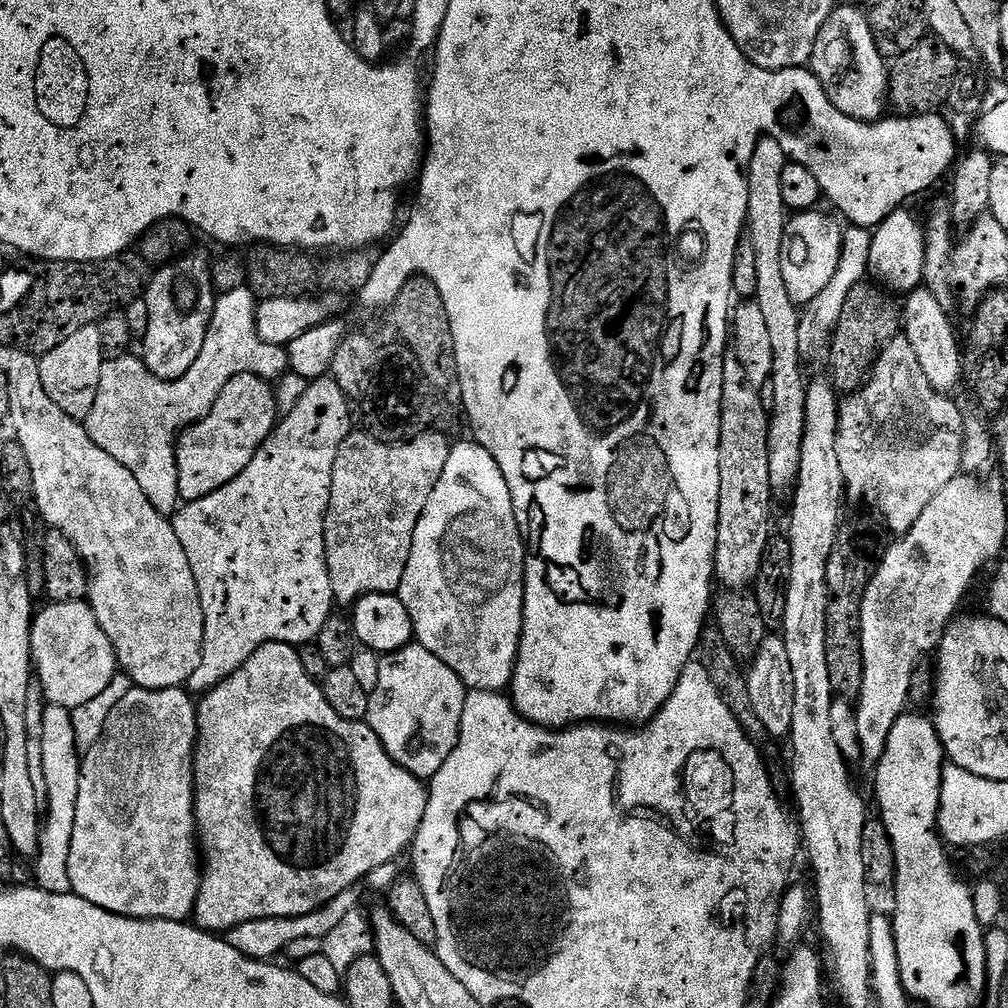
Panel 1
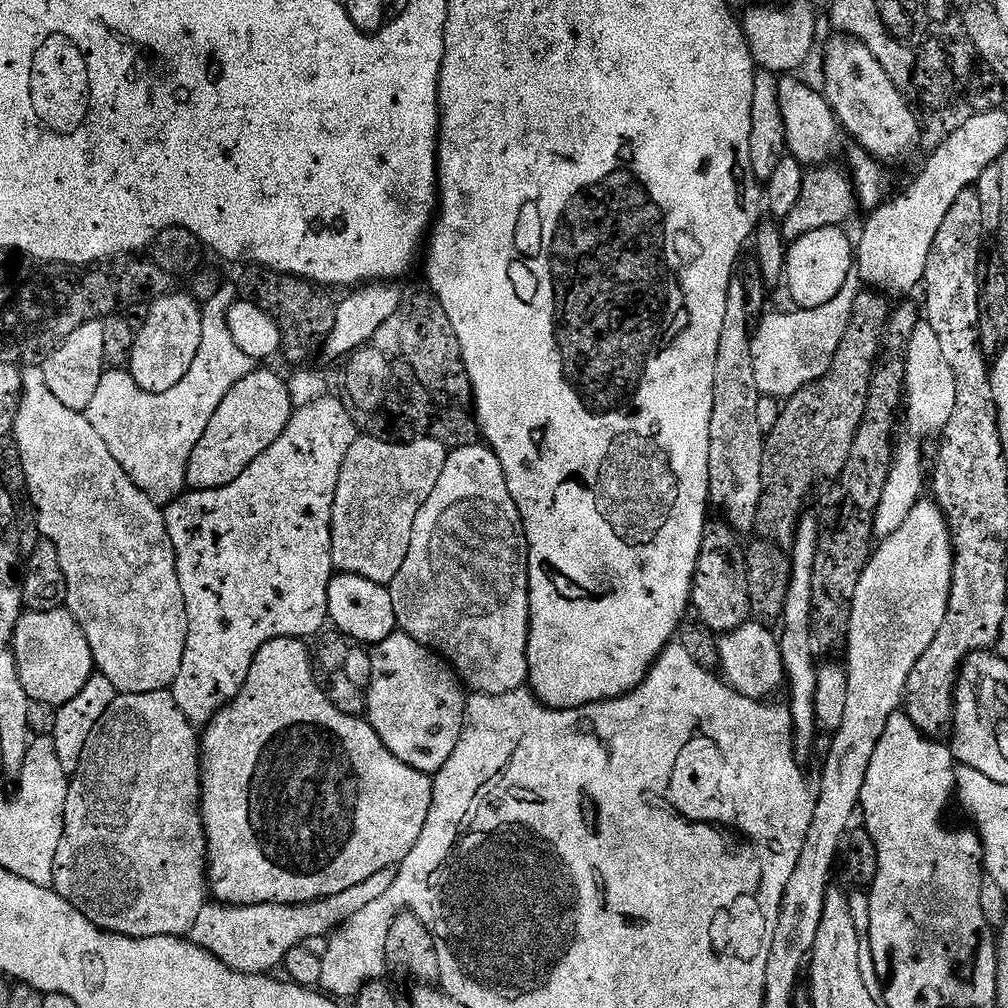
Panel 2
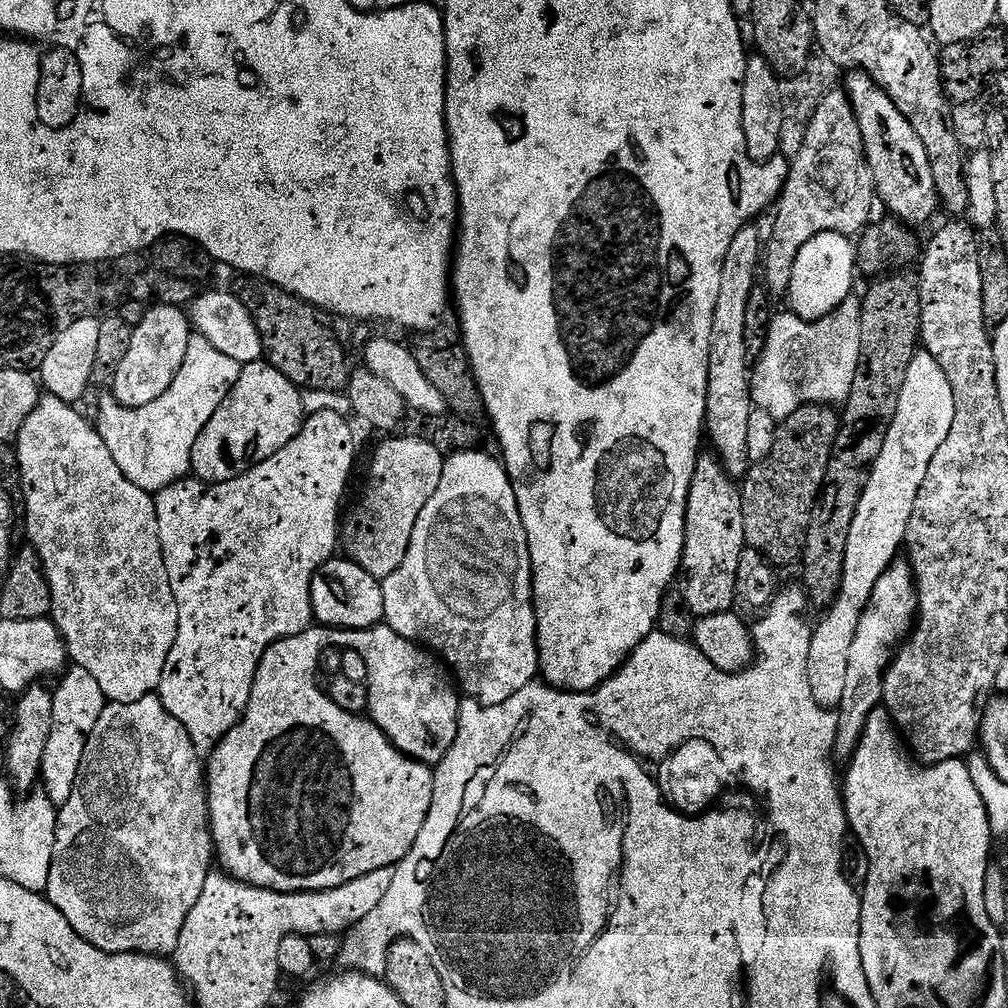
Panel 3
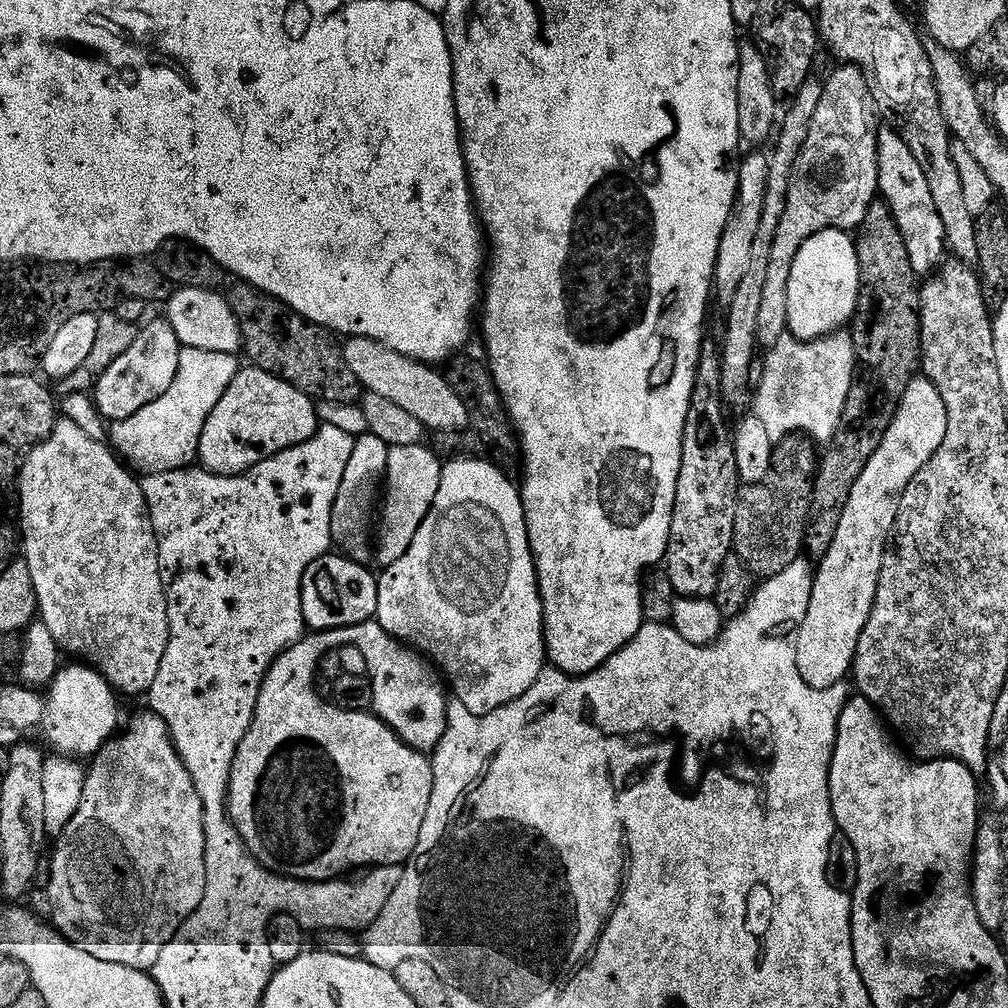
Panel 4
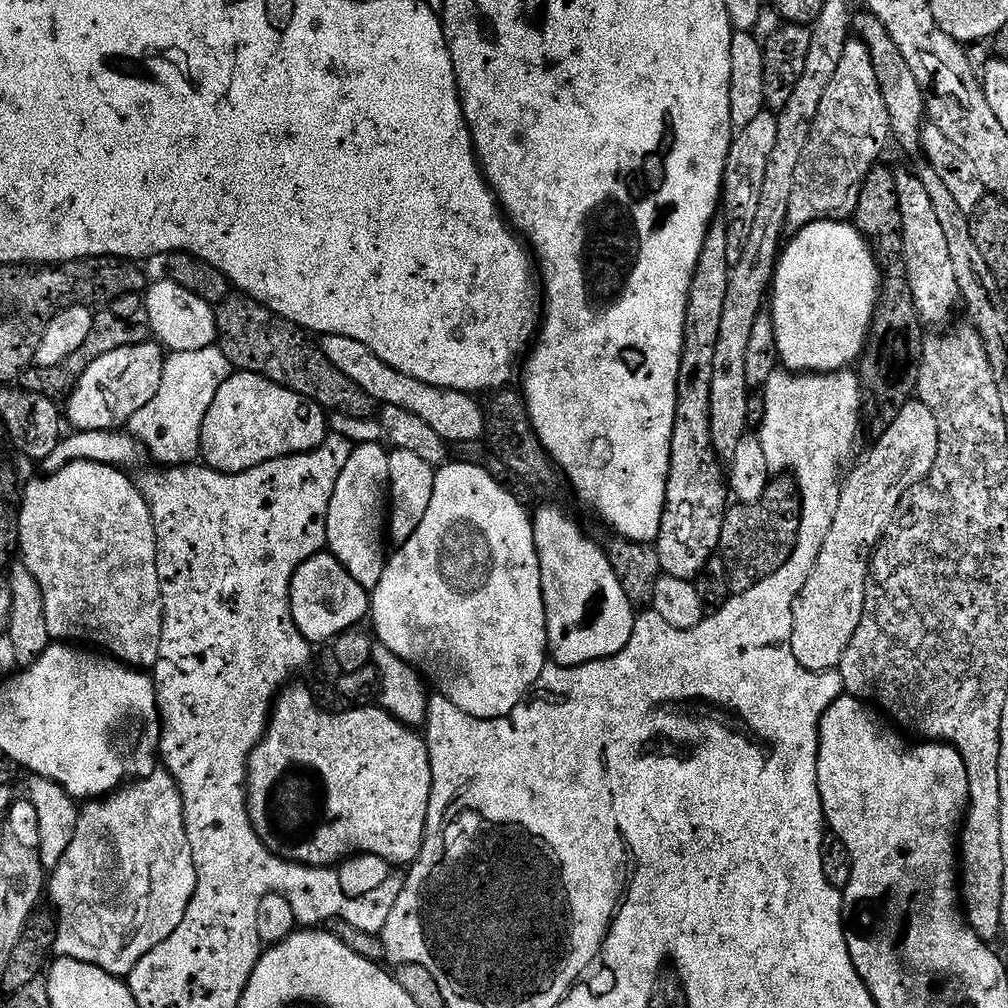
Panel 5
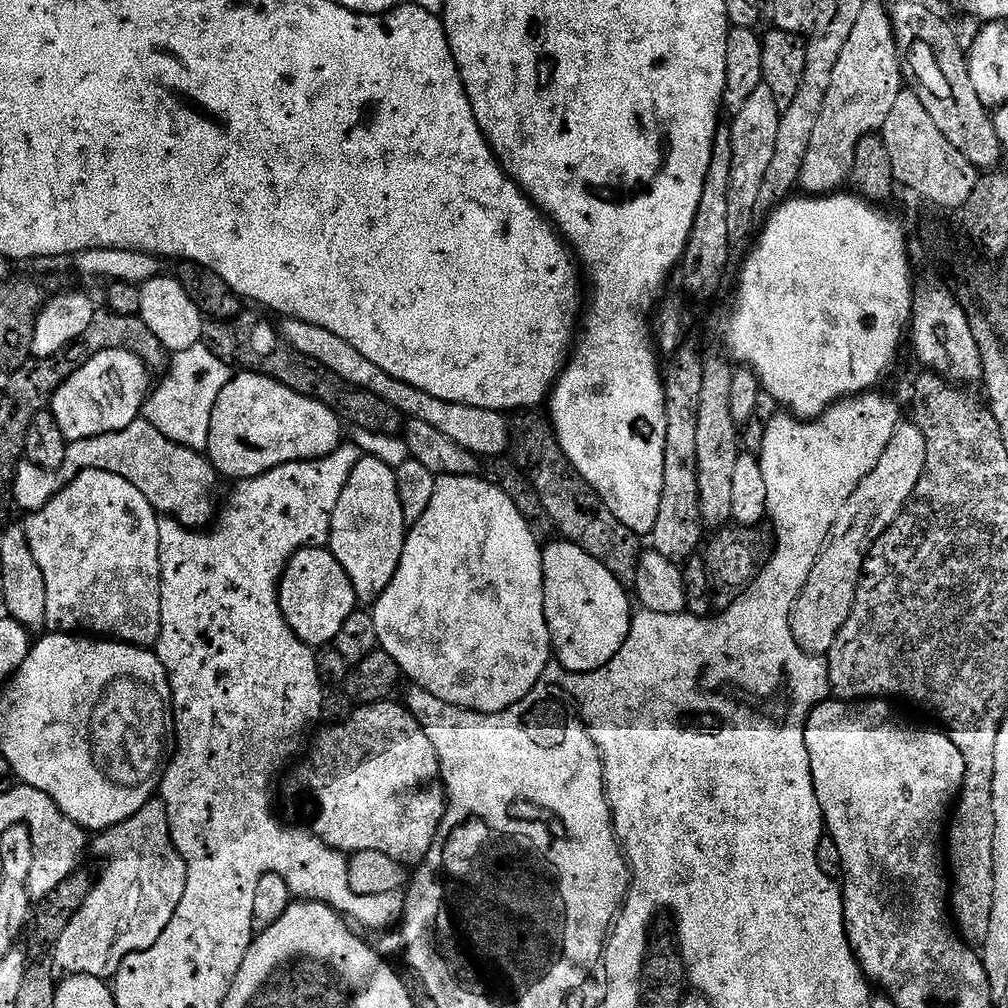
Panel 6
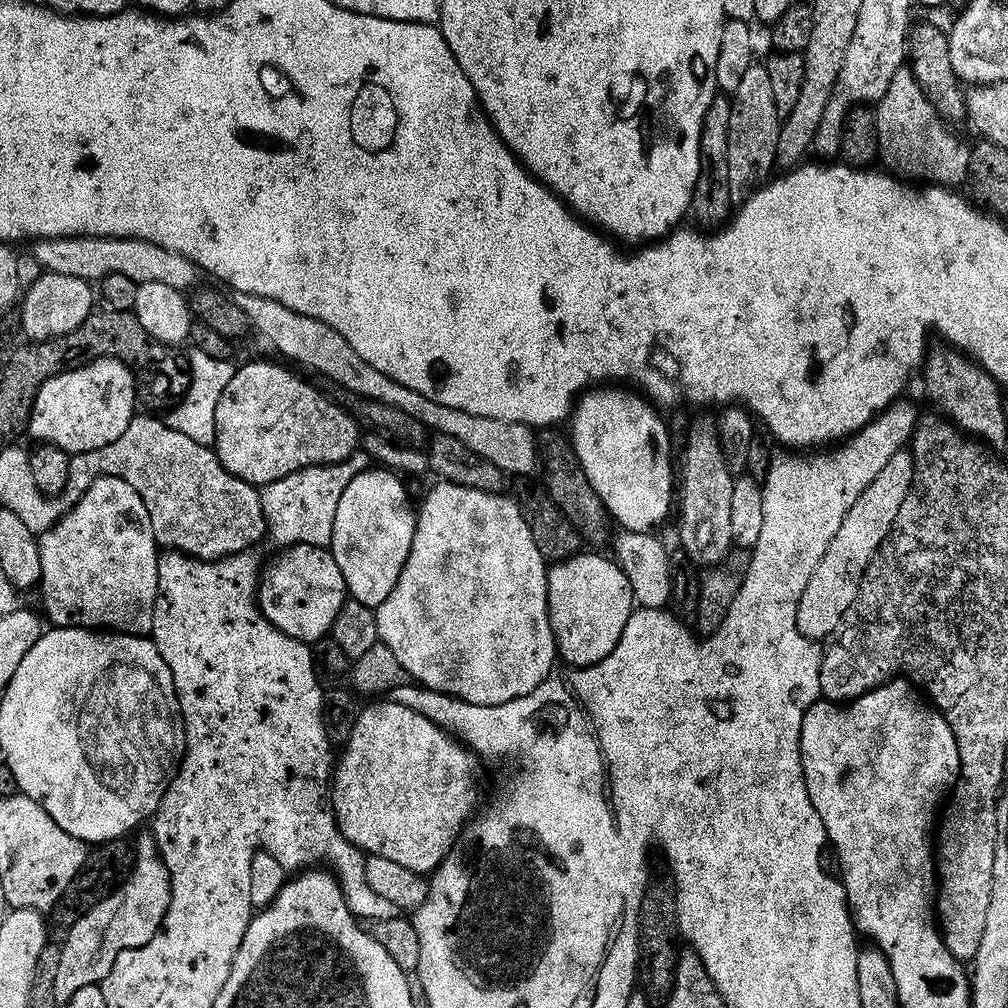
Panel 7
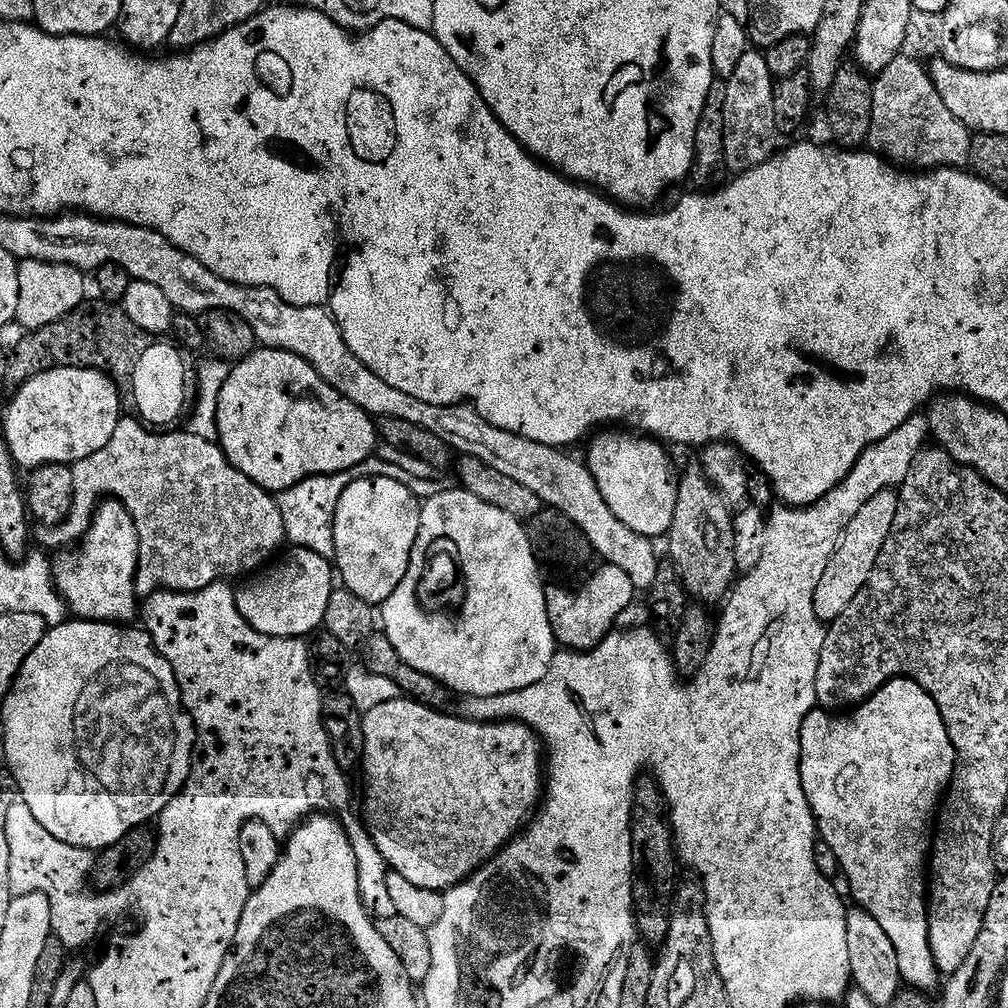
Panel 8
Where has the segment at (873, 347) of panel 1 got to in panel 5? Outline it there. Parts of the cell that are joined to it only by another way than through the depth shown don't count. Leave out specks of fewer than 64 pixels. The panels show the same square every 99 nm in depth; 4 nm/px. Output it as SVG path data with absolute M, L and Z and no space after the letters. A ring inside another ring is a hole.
M780 474L769 479L766 486L766 494L758 504L733 503L724 514L722 522L722 538L718 549L719 555L728 565L728 579L731 587L737 593L744 592L747 588L754 587L757 582L764 580L774 570L778 570L790 558L790 554L796 545L798 530L800 529L800 493L796 487L796 481L787 475Z

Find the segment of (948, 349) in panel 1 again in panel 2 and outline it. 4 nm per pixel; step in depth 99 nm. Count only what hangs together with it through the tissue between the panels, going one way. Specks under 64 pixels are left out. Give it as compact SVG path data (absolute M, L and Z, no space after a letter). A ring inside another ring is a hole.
M927 322L916 324L914 334L910 334L908 339L904 358L904 387L909 434L916 440L924 440L935 432L936 435L943 433L950 422L950 414L954 414L954 370L950 370L950 362L946 362L946 357L942 354L942 346L938 343L938 334L934 334L934 326Z

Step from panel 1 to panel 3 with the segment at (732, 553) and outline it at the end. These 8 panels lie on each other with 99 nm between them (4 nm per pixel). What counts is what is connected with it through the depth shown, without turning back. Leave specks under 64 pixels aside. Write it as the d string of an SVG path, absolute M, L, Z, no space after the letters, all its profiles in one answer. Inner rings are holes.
M756 226L738 230L734 240L730 242L730 250L726 250L726 258L722 262L722 283L718 289L718 306L714 306L714 326L710 326L710 358L708 359L708 393L706 394L706 436L712 439L711 451L714 453L725 472L733 478L748 475L750 461L748 459L748 435L750 434L750 414L753 410L752 378L750 360L748 364L748 303L752 300L752 291L758 284L758 273L762 268L762 232Z

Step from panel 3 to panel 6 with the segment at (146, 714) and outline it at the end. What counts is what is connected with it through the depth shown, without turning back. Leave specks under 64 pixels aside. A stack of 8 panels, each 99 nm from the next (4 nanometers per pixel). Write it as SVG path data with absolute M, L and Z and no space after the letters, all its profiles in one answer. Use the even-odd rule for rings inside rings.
M159 798L142 806L126 822L95 833L93 840L92 852L104 860L104 869L54 945L54 965L64 976L93 976L108 982L129 956L159 945L182 894L186 894L186 862L174 846L166 806Z

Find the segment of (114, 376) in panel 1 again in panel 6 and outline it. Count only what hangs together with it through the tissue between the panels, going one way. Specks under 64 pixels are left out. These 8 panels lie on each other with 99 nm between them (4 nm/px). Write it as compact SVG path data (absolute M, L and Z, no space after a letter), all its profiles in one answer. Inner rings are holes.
M203 342L190 346L190 350L175 353L163 377L165 380L157 388L155 385L148 399L144 401L143 419L148 420L154 430L166 434L170 442L201 454L207 453L214 402L218 402L218 394L222 394L233 375L232 365L215 356Z

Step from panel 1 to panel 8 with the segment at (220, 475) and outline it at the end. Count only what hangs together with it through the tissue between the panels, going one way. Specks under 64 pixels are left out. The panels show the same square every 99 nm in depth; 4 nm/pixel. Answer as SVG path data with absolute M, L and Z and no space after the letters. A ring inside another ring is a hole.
M263 346L257 347L229 371L226 386L222 386L222 394L218 394L218 434L218 443L228 461L246 474L250 482L273 494L290 490L311 476L350 470L373 459L375 452L372 451L378 445L377 421L354 406L350 398L338 394L310 362L298 358L298 354Z

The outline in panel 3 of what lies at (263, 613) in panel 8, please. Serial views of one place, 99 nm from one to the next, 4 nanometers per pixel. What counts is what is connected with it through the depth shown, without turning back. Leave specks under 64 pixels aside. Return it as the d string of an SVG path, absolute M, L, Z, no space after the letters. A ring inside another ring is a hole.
M347 558L327 560L312 576L312 614L329 628L370 628L383 621L384 589L362 566Z

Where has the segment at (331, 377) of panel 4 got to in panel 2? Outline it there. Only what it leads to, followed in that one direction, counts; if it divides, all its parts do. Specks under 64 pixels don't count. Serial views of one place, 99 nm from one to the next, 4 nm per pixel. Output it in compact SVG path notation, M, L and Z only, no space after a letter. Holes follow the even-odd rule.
M259 266L241 267L234 287L239 299L249 300L255 308L261 308L266 314L276 319L282 337L282 356L292 366L300 366L311 358L315 352L323 349L330 330L334 328L337 301L327 296L323 287L310 280L302 280L298 276L287 276L284 272L275 272Z

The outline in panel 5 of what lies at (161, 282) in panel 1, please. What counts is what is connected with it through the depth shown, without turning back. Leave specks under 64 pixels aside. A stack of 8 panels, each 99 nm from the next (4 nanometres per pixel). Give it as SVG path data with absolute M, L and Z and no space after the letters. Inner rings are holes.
M156 342L122 346L122 350L110 350L106 354L102 354L102 358L98 358L98 362L89 366L86 374L82 374L82 378L77 380L75 388L71 389L69 396L72 397L68 400L68 408L66 404L67 423L69 420L73 424L71 426L73 429L82 432L93 432L94 430L111 432L123 429L134 418L134 414L138 414L138 410L142 410L142 406L146 406L146 402L150 402L150 398L154 398L154 394L158 394L165 371L166 352Z

